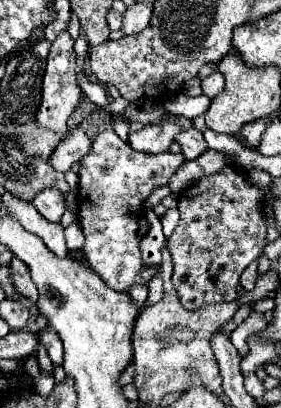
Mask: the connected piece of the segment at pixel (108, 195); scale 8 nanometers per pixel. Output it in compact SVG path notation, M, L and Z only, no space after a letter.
M107 127L99 131L93 139L93 149L87 157L81 159L79 169L79 223L85 233L85 245L83 253L87 257L87 263L91 269L95 269L105 283L109 283L115 291L129 291L131 285L147 285L149 279L157 273L157 267L145 267L139 253L139 237L137 237L137 219L143 211L143 201L149 197L149 193L159 187L167 185L171 175L179 169L179 165L185 163L185 157L181 153L159 153L159 155L145 155L135 149L131 149L127 143L123 143L117 133Z

